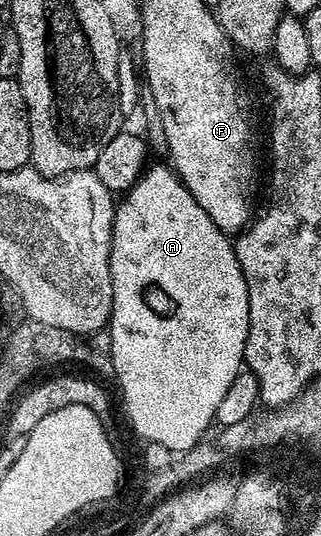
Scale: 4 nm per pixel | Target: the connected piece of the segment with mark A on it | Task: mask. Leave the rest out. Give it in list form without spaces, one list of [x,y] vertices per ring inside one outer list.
[[[168,163],[146,167],[141,177],[133,183],[132,188],[124,193],[125,201],[116,205],[113,213],[113,237],[111,238],[111,278],[113,279],[113,313],[107,329],[111,334],[111,350],[109,360],[113,364],[113,372],[117,375],[117,384],[121,387],[121,396],[125,399],[125,412],[133,423],[133,428],[142,436],[142,441],[159,442],[167,446],[174,454],[182,454],[196,446],[210,431],[209,423],[214,423],[216,410],[227,388],[243,370],[245,362],[245,343],[249,337],[249,299],[247,298],[247,282],[241,273],[237,255],[230,237],[207,218],[207,210],[195,202],[191,190],[185,188],[181,177],[173,171]]]

